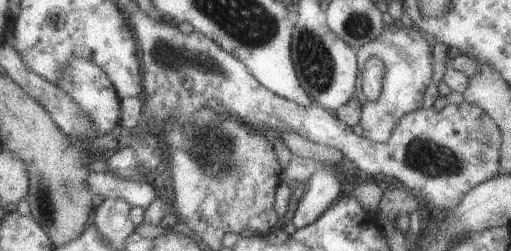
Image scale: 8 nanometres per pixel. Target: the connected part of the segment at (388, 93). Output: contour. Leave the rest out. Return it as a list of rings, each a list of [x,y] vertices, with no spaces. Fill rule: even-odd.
[[[384,26],[382,33],[367,44],[361,45],[355,52],[357,57],[357,66],[359,73],[357,75],[358,83],[355,86],[354,98],[360,102],[361,105],[361,118],[359,121],[360,127],[363,129],[362,135],[371,139],[373,142],[384,143],[392,133],[395,123],[407,113],[416,111],[421,108],[422,95],[424,95],[424,89],[428,87],[431,82],[432,69],[430,68],[431,57],[431,41],[416,28],[398,29],[395,26]],[[364,71],[364,81],[366,77],[380,77],[380,94],[377,99],[370,101],[362,94],[362,88],[359,85],[366,85],[362,83],[362,72]]]

